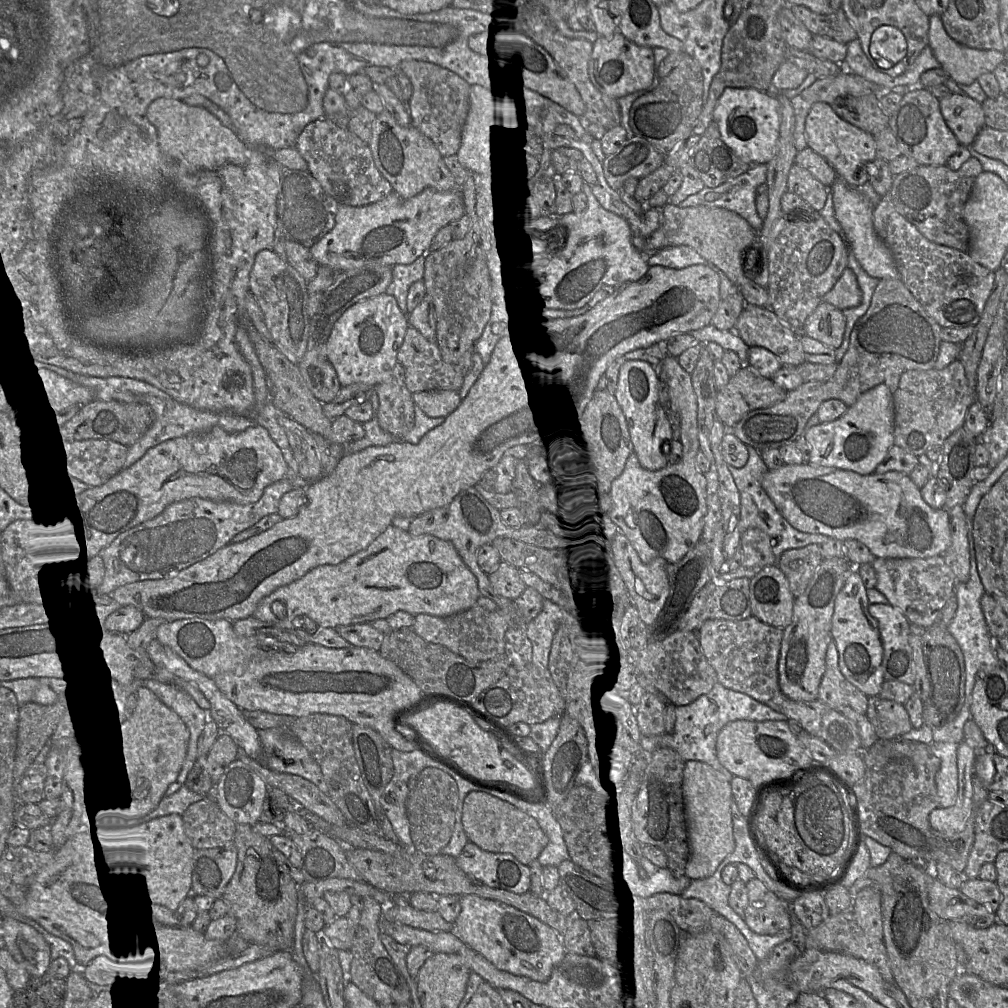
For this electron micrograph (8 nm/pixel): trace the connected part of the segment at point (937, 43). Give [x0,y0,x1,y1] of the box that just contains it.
[928,16,1004,86]

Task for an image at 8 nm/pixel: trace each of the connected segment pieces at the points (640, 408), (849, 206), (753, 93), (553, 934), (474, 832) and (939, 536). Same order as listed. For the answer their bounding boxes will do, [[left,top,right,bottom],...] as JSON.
[[614,361,672,471],[828,178,899,279],[713,88,781,163],[452,895,567,982],[462,791,548,865],[761,463,951,558]]

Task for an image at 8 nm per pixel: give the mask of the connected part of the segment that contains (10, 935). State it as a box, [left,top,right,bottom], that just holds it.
[2,917,52,978]

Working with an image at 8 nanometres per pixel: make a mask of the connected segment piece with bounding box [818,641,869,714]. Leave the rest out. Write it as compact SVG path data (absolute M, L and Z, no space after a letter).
M831 641L826 652L826 668L819 686L818 700L835 710L849 706L860 714L866 714L868 698L841 673L838 651L835 642Z

